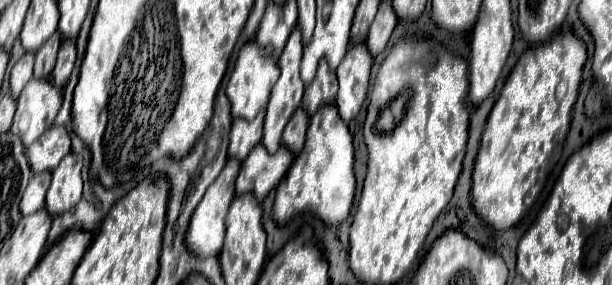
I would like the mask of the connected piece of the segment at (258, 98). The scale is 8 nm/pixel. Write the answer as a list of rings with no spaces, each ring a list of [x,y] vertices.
[[[249,40],[241,50],[239,50],[239,58],[235,62],[235,68],[231,72],[229,84],[227,84],[227,98],[231,102],[231,116],[233,118],[245,118],[251,120],[257,116],[257,112],[261,108],[267,106],[269,102],[269,94],[273,84],[279,78],[279,68],[273,60],[273,54],[269,48],[259,48],[257,42]]]

